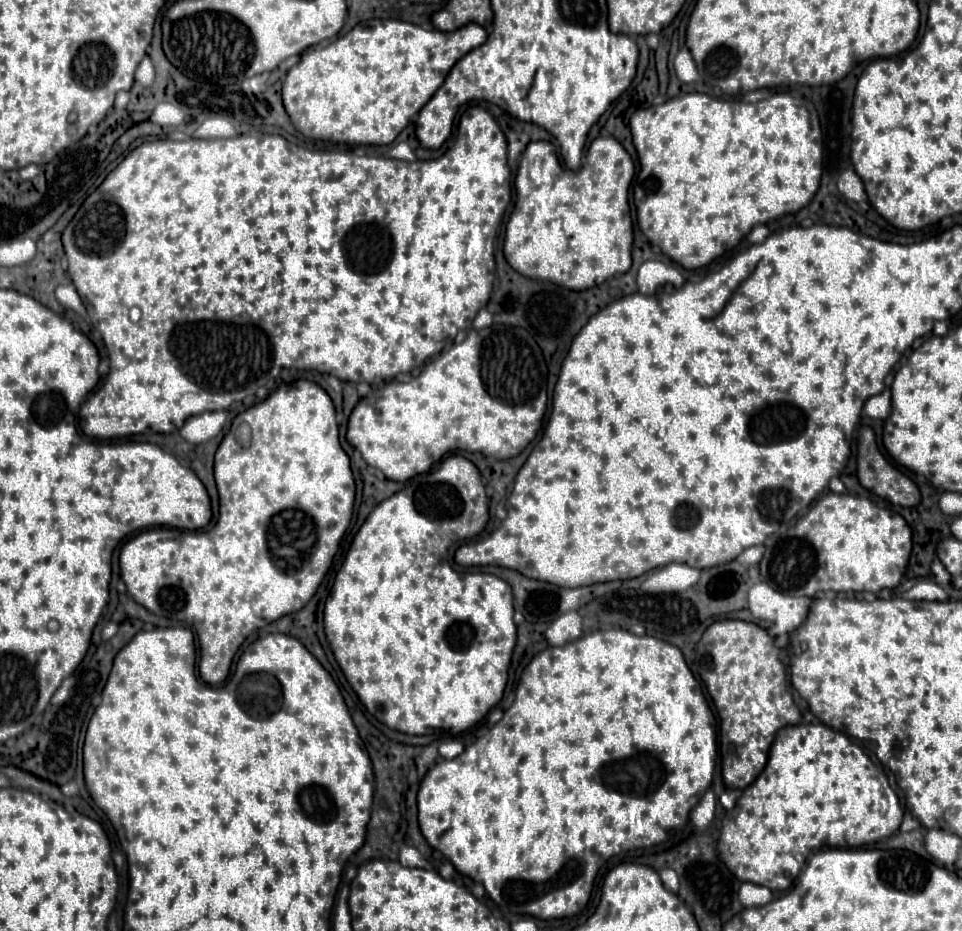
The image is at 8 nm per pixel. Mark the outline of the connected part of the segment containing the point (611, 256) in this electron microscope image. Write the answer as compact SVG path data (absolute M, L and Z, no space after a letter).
M595 138L589 146L589 152L583 160L583 166L575 172L563 168L560 160L557 160L557 154L553 154L555 148L553 144L549 142L531 142L527 146L527 150L523 152L523 158L521 158L521 164L519 164L519 170L517 170L517 176L515 176L515 192L517 192L517 200L515 200L515 208L511 212L511 218L507 222L507 232L505 232L505 244L503 244L503 250L505 250L505 258L507 262L523 276L527 278L533 278L533 280L549 280L557 286L565 286L567 290L587 290L587 288L593 288L593 286L599 286L603 284L607 278L615 276L615 274L625 274L629 268L631 268L631 250L633 250L633 222L631 222L631 212L629 212L629 184L633 180L633 174L635 174L635 166L633 166L633 160L631 156L625 152L625 148L615 140L615 138Z

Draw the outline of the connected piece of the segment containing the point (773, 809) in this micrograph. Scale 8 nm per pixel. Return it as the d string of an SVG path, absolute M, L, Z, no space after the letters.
M795 724L779 730L765 770L743 790L737 808L723 822L717 844L721 860L741 882L759 884L769 890L787 890L801 870L803 850L815 850L823 844L859 848L895 834L904 810L882 769L877 767L860 745L825 724Z

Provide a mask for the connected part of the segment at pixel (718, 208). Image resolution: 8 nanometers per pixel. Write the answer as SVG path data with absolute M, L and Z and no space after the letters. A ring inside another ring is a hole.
M763 89L749 92L742 96L741 99L722 99L707 96L707 94L683 94L677 98L667 100L661 106L651 106L645 110L637 110L631 116L631 134L633 134L633 144L637 148L637 156L639 156L639 164L641 164L641 172L637 176L637 182L633 186L633 194L635 194L635 206L637 206L637 224L641 228L641 232L649 238L651 244L659 246L667 256L671 256L677 264L681 264L687 270L695 270L701 266L711 264L715 258L719 258L721 254L725 254L727 250L733 250L745 234L751 232L753 226L757 224L767 224L769 220L775 220L783 214L793 214L799 212L803 206L807 206L821 182L821 172L823 172L823 140L821 128L817 124L811 122L811 113L805 105L787 92L776 92L773 94L771 90Z

